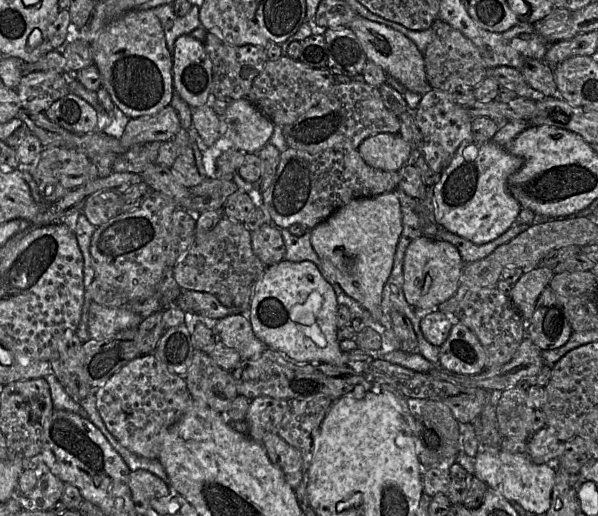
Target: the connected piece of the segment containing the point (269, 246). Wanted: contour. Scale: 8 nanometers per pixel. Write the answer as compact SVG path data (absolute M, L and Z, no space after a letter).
M266 223L251 232L251 244L256 256L265 266L284 259L286 247L280 229L272 223Z

